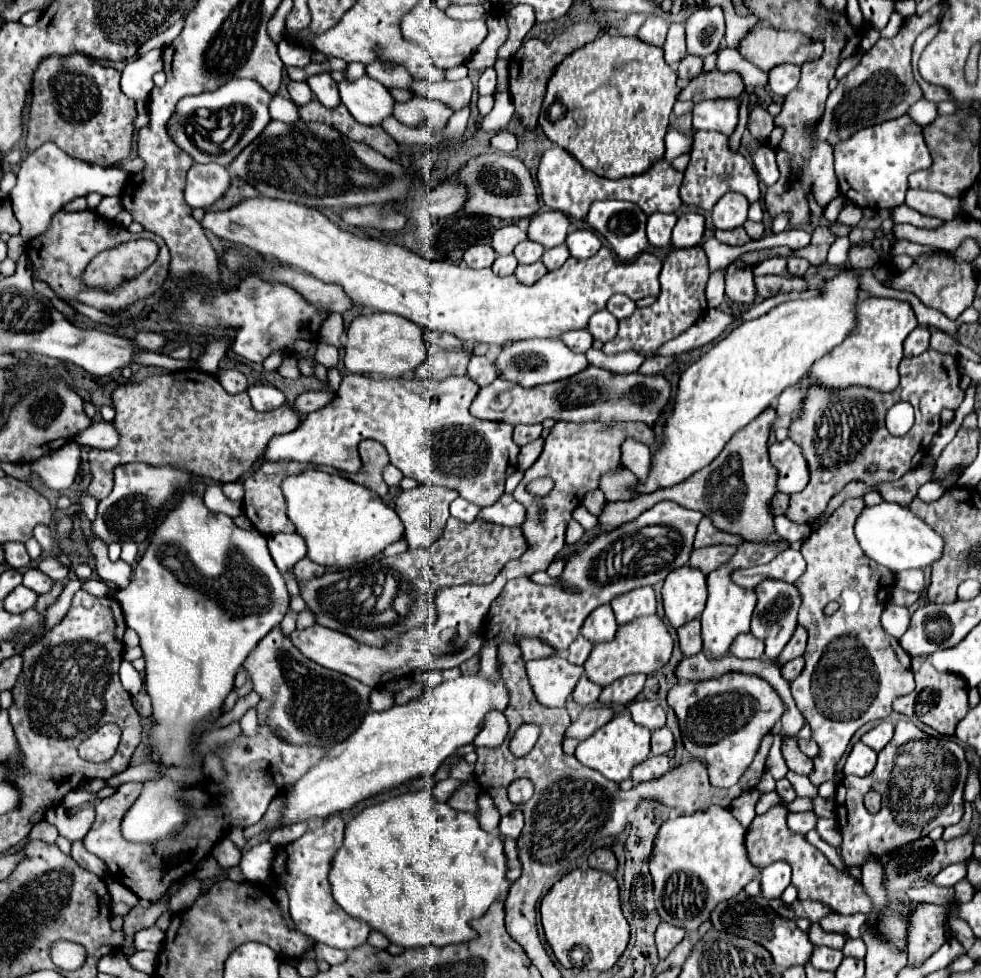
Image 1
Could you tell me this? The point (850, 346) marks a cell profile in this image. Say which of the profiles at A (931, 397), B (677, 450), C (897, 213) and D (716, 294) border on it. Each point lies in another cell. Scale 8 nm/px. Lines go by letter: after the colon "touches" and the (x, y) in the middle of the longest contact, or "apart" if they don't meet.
A: touches (849, 387)
B: touches (846, 336)
C: apart
D: apart

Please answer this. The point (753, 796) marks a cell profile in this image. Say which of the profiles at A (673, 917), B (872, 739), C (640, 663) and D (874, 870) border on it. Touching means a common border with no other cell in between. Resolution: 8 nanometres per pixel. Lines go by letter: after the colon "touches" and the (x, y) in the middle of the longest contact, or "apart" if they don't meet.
A: touches (736, 819)
B: apart
C: apart
D: apart

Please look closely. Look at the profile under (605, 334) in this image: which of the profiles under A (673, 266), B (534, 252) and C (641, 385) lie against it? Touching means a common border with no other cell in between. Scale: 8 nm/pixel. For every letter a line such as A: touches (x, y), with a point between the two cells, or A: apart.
A: touches (615, 335)
B: apart
C: apart

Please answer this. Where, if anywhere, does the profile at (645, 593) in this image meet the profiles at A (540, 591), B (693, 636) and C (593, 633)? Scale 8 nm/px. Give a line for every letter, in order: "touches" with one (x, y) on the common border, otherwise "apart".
A: touches (629, 591)
B: apart
C: touches (614, 614)

